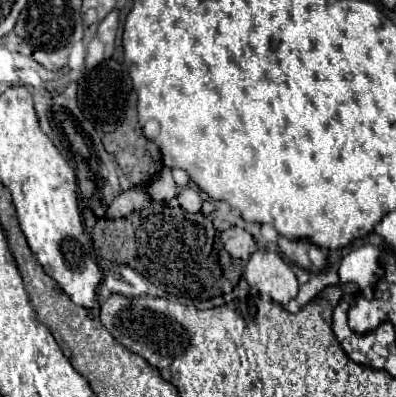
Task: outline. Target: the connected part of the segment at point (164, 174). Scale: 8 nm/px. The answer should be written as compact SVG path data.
M165 167L157 179L149 185L149 195L153 201L159 201L159 203L169 203L173 197L177 197L179 189L171 177L171 169Z

